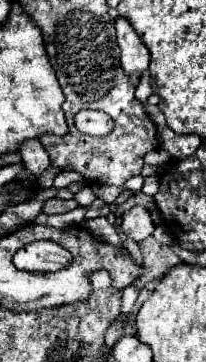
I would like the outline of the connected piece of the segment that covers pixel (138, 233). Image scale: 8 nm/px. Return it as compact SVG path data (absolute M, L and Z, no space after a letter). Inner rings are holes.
M134 206L134 208L130 208L130 210L126 210L122 214L120 228L122 228L122 232L126 236L130 236L132 240L140 242L140 240L152 236L154 222L150 218L150 212L144 206Z

